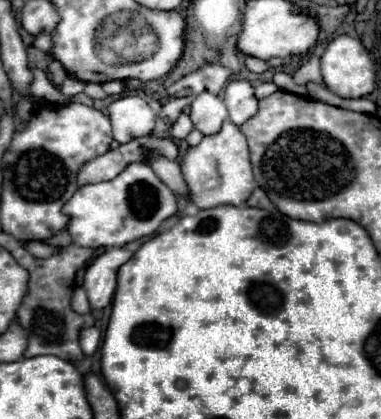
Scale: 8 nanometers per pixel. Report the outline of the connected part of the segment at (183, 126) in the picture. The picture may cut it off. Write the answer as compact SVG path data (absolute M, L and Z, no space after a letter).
M181 114L181 116L177 118L177 122L173 124L173 128L171 128L171 136L177 138L177 140L183 140L183 138L187 138L187 134L189 134L191 130L193 130L191 118L189 118L187 114Z

